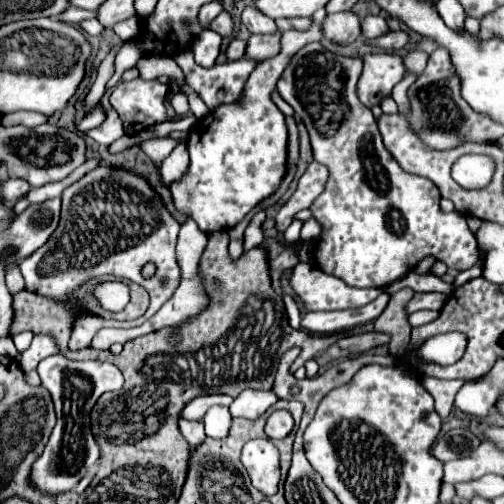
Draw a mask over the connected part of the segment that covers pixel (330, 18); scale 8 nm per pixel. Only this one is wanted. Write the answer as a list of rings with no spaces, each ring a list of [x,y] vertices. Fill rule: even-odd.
[[[354,12],[328,14],[320,28],[324,30],[324,38],[344,46],[352,44],[360,36],[360,18]]]

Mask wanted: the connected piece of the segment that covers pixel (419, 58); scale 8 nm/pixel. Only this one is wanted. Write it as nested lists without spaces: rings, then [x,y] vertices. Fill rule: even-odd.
[[[414,50],[414,52],[406,54],[406,60],[404,60],[404,64],[406,64],[406,72],[420,74],[420,72],[424,70],[424,66],[426,66],[426,60],[428,60],[428,54],[426,54],[426,52],[418,52],[418,50]]]

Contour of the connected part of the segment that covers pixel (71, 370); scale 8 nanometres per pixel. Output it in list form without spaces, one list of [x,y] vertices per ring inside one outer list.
[[[60,354],[44,358],[36,370],[40,374],[42,386],[52,396],[56,408],[56,426],[50,434],[50,440],[42,456],[32,464],[30,482],[42,494],[58,496],[74,490],[80,478],[98,462],[100,448],[94,442],[90,430],[90,410],[104,392],[118,392],[124,384],[124,378],[120,370],[116,370],[116,366],[110,362],[100,362],[100,360],[78,362],[78,360],[68,360]]]

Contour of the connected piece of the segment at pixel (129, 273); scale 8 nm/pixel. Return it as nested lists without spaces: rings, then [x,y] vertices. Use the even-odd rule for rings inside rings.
[[[104,166],[88,172],[62,192],[62,218],[58,230],[42,248],[24,258],[18,268],[26,280],[26,288],[36,288],[36,292],[42,296],[70,296],[84,282],[100,276],[128,278],[146,288],[150,294],[150,306],[144,316],[136,320],[116,322],[94,316],[90,312],[76,316],[68,348],[82,350],[90,346],[94,334],[100,328],[138,326],[172,296],[180,282],[180,268],[176,264],[174,252],[178,230],[180,224],[170,216],[160,196],[142,176]],[[146,262],[154,262],[158,268],[152,278],[142,278],[140,274]]]

